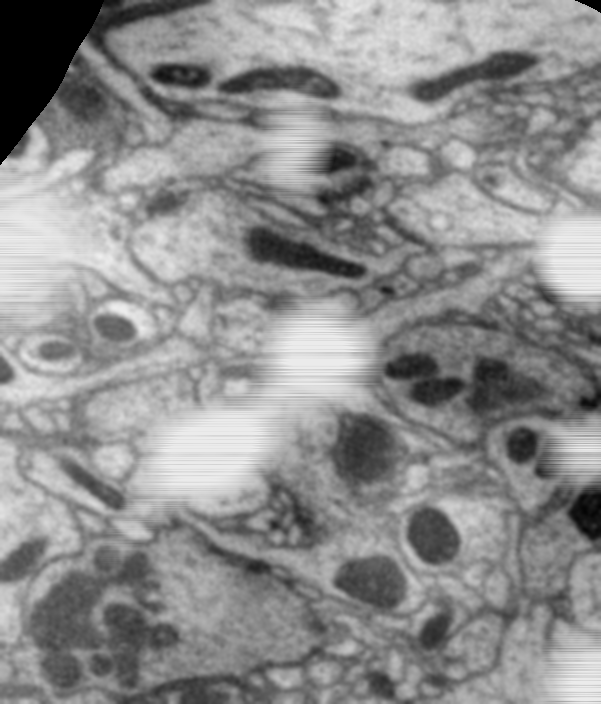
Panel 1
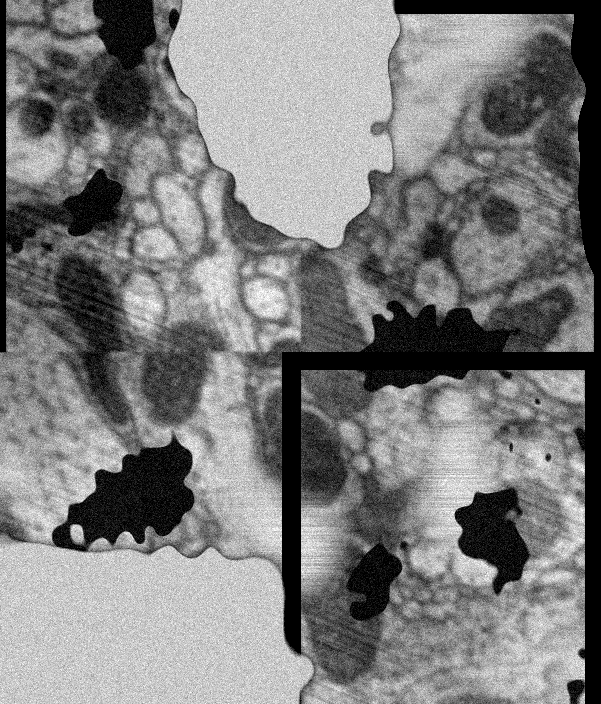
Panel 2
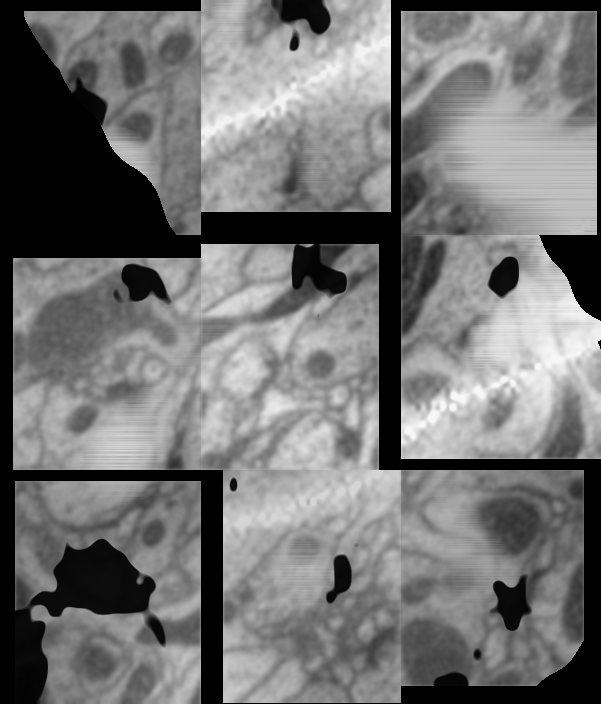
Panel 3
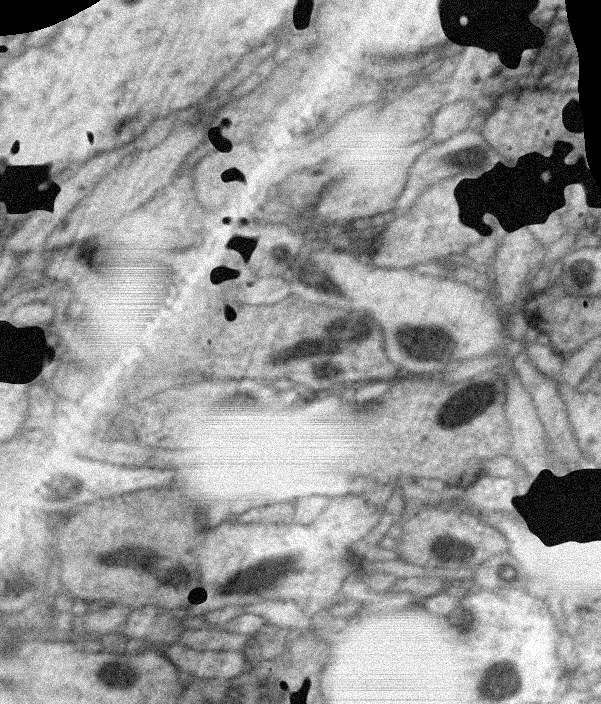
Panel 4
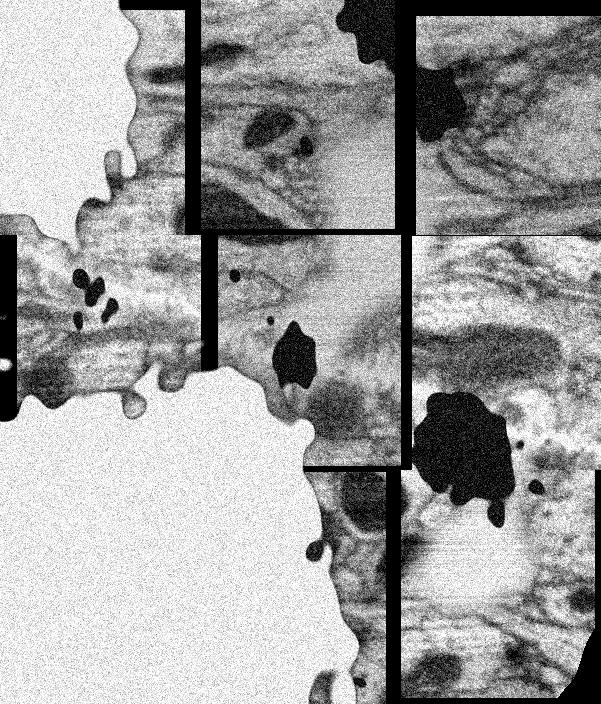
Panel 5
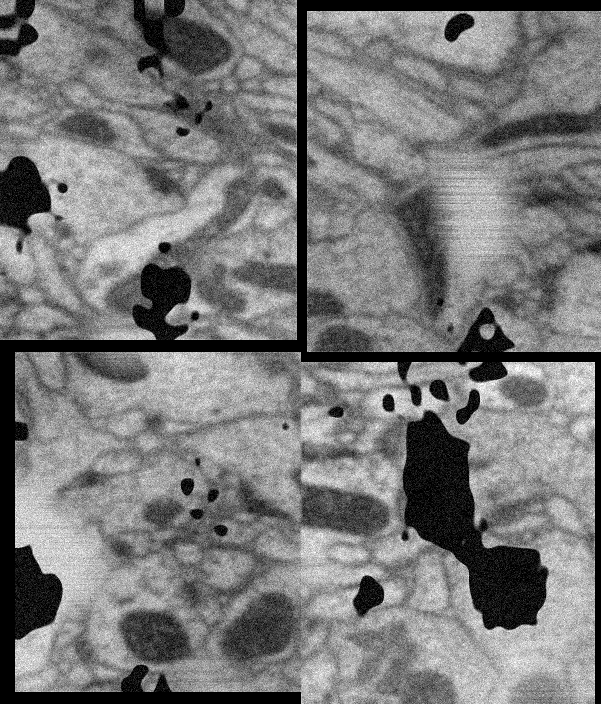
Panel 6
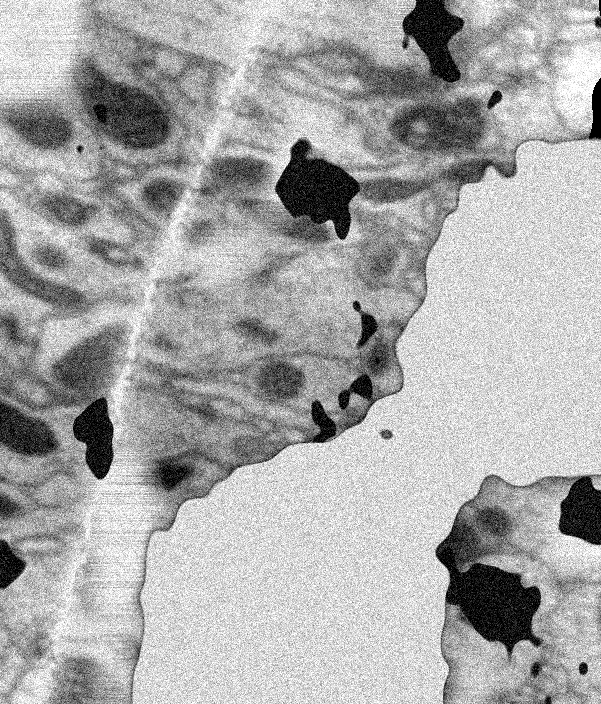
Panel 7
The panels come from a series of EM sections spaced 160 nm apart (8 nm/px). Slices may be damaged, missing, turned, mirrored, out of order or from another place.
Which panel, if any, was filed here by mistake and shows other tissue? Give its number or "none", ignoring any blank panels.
2

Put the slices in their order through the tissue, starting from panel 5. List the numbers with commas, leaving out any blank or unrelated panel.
5, 1, 4, 6, 7, 3

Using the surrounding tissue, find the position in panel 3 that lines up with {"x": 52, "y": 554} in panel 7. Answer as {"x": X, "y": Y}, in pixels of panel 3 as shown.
{"x": 325, "y": 312}

